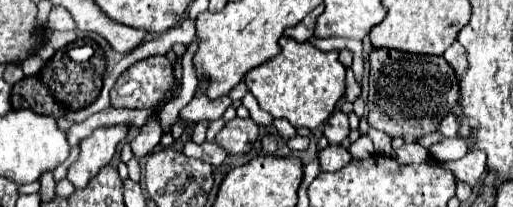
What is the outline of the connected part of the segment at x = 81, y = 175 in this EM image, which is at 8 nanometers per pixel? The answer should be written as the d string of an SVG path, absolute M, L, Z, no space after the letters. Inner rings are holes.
M105 125L97 127L89 137L81 139L81 155L69 167L67 179L83 189L115 155L115 147L125 139L129 125Z

